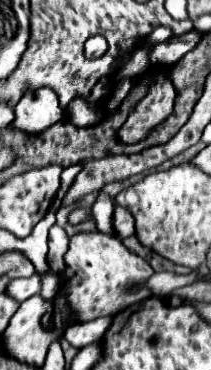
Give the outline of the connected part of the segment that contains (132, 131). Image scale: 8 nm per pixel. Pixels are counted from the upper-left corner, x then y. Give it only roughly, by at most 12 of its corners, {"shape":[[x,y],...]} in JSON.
{"shape":[[154,74],[146,98],[118,130],[122,144],[150,136],[174,108],[176,90]]}

